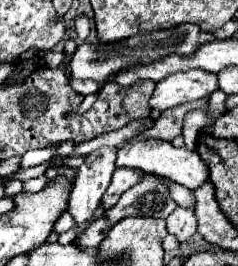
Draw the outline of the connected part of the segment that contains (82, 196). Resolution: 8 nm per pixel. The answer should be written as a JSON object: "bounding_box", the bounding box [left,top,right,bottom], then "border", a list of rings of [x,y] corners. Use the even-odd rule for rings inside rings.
{"bounding_box":[67,149,117,245],"border":[[[97,149],[77,169],[79,177],[73,183],[69,195],[69,207],[67,207],[67,213],[75,219],[73,227],[77,229],[77,237],[73,239],[73,245],[79,245],[81,235],[89,227],[101,203],[103,191],[107,191],[111,183],[111,175],[115,171],[115,155],[117,149]]]}

